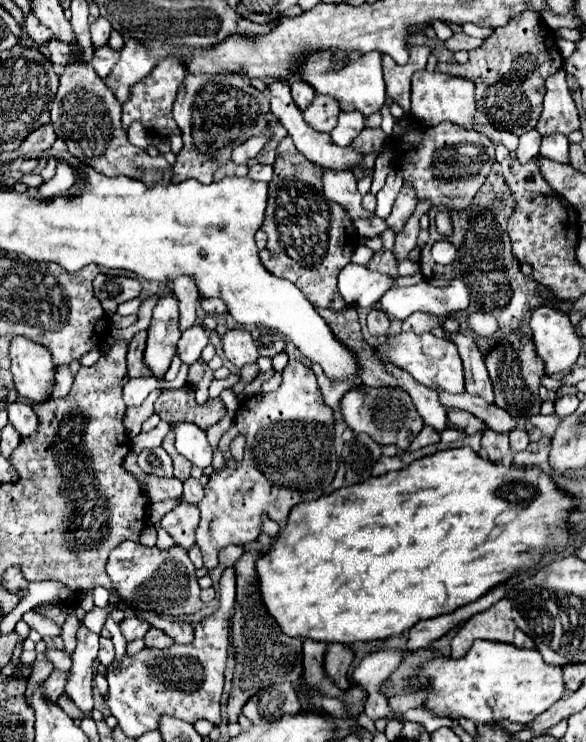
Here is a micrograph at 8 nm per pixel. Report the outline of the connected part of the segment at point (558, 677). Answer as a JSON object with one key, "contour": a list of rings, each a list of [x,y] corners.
{"contour":[[[476,640],[470,652],[460,658],[436,658],[418,670],[416,682],[426,690],[426,708],[436,716],[468,718],[472,722],[532,722],[564,694],[562,668],[546,664],[538,650],[516,648],[514,644]]]}

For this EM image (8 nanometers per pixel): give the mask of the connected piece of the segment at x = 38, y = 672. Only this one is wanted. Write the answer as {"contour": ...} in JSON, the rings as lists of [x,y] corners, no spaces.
{"contour":[[[39,653],[34,661],[34,670],[28,682],[25,697],[32,695],[38,686],[43,683],[54,670],[52,663],[47,659],[45,653]]]}

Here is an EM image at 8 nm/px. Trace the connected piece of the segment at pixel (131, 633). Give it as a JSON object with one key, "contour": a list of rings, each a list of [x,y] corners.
{"contour":[[[128,616],[120,622],[120,628],[122,628],[124,638],[130,642],[130,640],[136,640],[136,638],[144,638],[144,634],[150,628],[150,622],[146,622],[142,618],[136,618],[136,616]]]}

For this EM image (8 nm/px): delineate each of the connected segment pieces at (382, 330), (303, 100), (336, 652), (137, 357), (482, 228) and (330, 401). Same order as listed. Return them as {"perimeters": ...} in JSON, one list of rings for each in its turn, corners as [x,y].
{"perimeters":[[[[372,310],[368,314],[368,318],[366,318],[366,324],[368,324],[370,334],[374,338],[378,338],[378,336],[384,336],[386,334],[386,330],[390,326],[390,318],[388,318],[388,314],[384,310]]],[[[302,80],[292,82],[292,98],[300,110],[304,110],[312,102],[312,96],[314,92],[308,88],[308,84],[304,84]]],[[[330,644],[328,646],[324,668],[326,668],[328,676],[336,682],[338,688],[344,688],[344,690],[350,688],[346,674],[348,674],[352,660],[354,660],[354,652],[350,646],[346,646],[346,644]]],[[[146,332],[134,334],[128,346],[128,376],[152,376],[150,368],[144,364],[144,348],[146,348]]],[[[488,180],[484,186],[486,188],[482,188],[478,192],[478,200],[472,200],[468,210],[450,212],[452,224],[454,224],[454,234],[446,240],[450,244],[454,244],[458,250],[456,260],[450,266],[440,266],[432,260],[432,254],[430,254],[432,244],[438,242],[440,238],[438,238],[438,232],[434,226],[434,210],[430,210],[430,240],[422,248],[420,270],[424,274],[424,280],[430,284],[436,284],[436,286],[450,284],[454,278],[464,280],[474,302],[466,308],[466,312],[458,312],[458,314],[450,316],[450,318],[460,320],[460,330],[464,330],[464,322],[466,322],[468,314],[490,312],[496,318],[500,332],[508,334],[508,332],[520,330],[520,322],[528,310],[548,304],[544,300],[544,296],[550,296],[550,292],[546,288],[540,288],[540,284],[536,284],[532,278],[524,276],[520,272],[520,262],[512,256],[510,240],[506,234],[506,220],[514,212],[514,204],[512,204],[512,200],[500,200],[500,202],[492,200],[492,196],[494,198],[504,196],[504,190],[500,188],[500,180]]],[[[312,364],[311,369],[316,375],[318,384],[320,384],[320,390],[322,390],[324,402],[326,402],[330,408],[338,410],[338,406],[340,406],[340,398],[352,388],[353,383],[351,381],[341,382],[341,384],[331,382],[326,377],[319,364]]]]}

